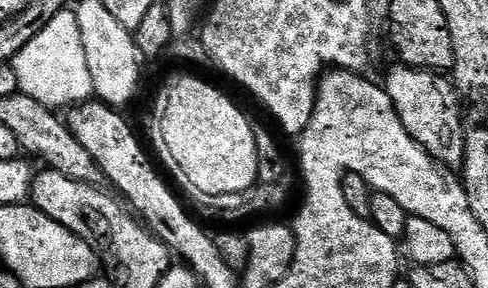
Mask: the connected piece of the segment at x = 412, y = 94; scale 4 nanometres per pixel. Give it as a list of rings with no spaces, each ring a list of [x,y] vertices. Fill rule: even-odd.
[[[400,63],[394,65],[394,69],[386,75],[385,81],[383,80],[383,88],[395,103],[395,111],[399,115],[403,127],[407,127],[411,139],[419,142],[433,156],[434,161],[444,163],[446,166],[448,166],[447,164],[457,165],[457,167],[464,166],[467,125],[461,122],[461,101],[457,98],[458,86],[454,85],[452,80],[441,71],[412,69],[411,66]]]

